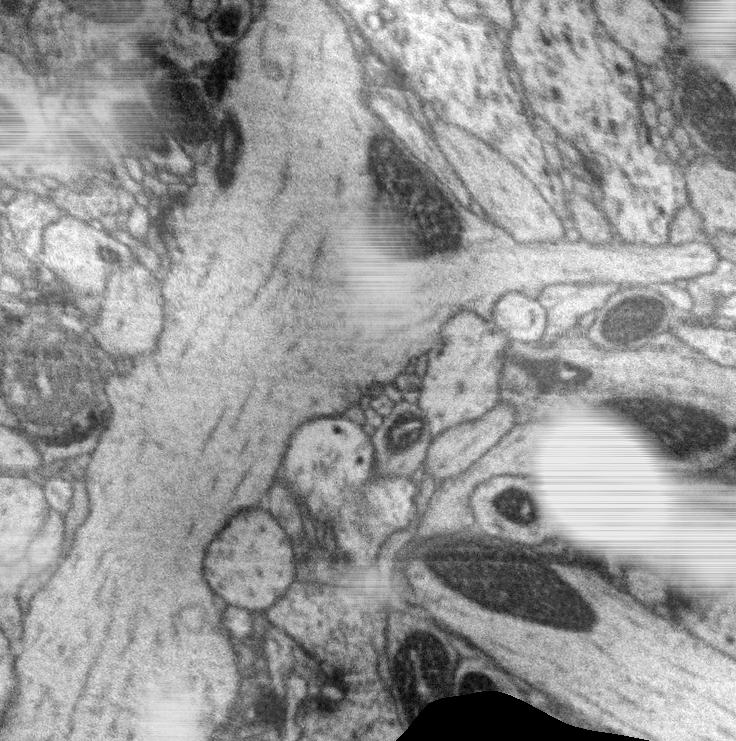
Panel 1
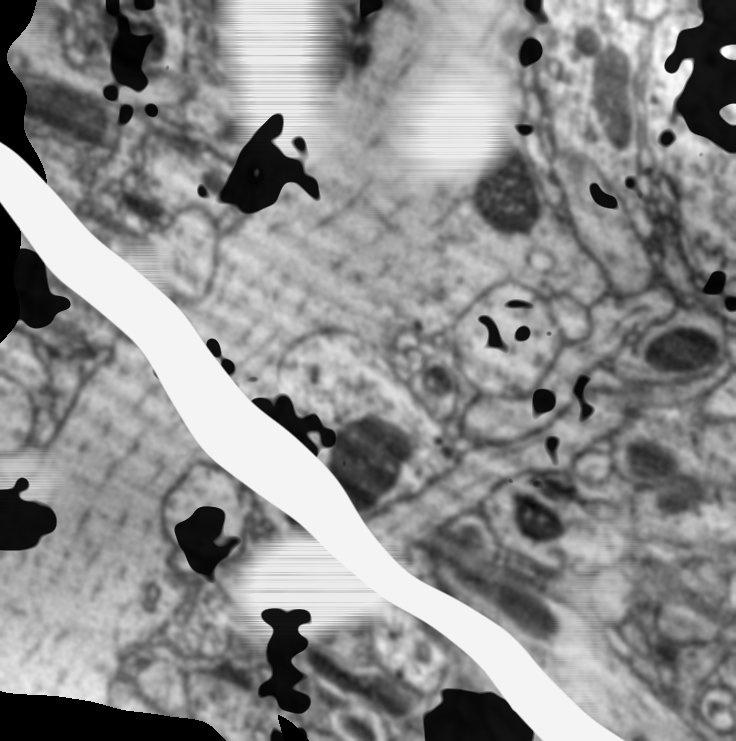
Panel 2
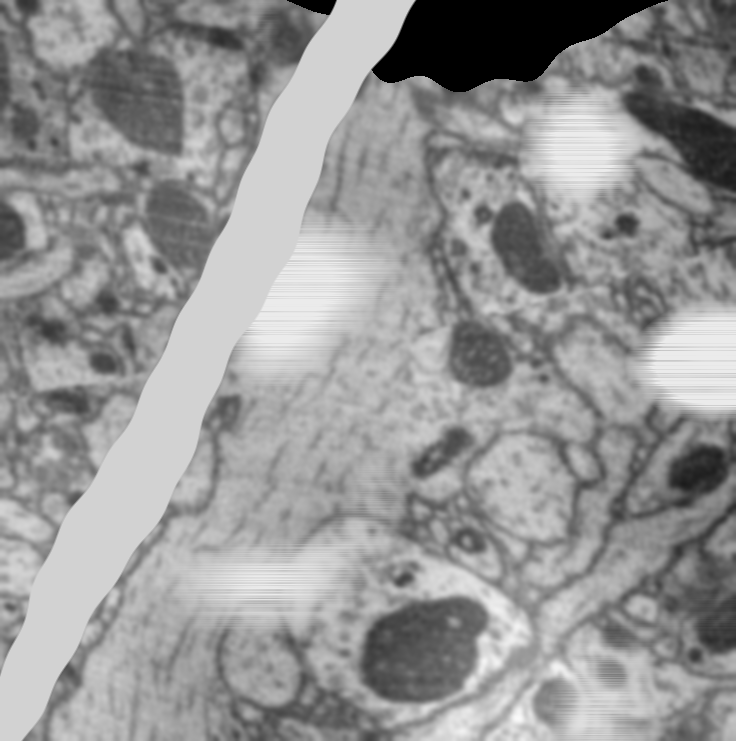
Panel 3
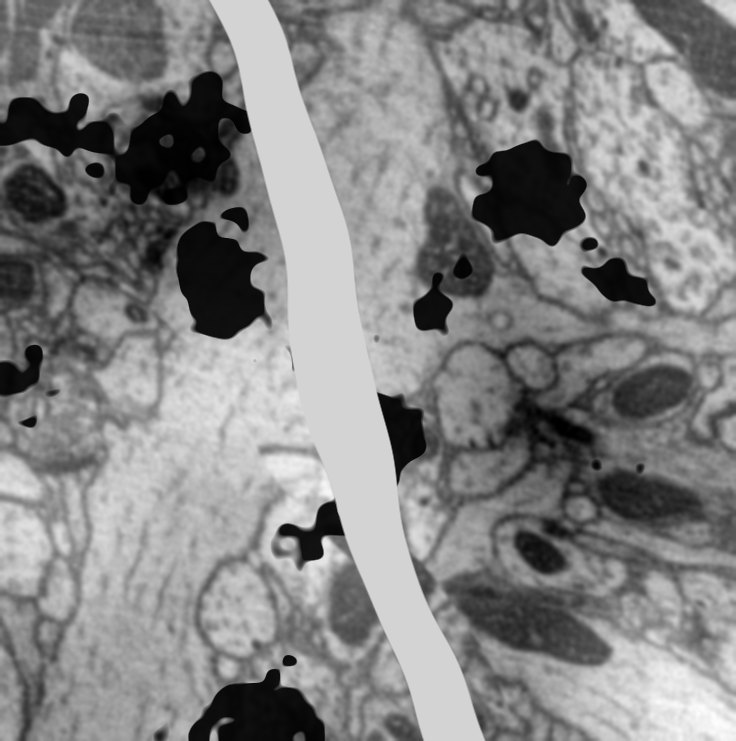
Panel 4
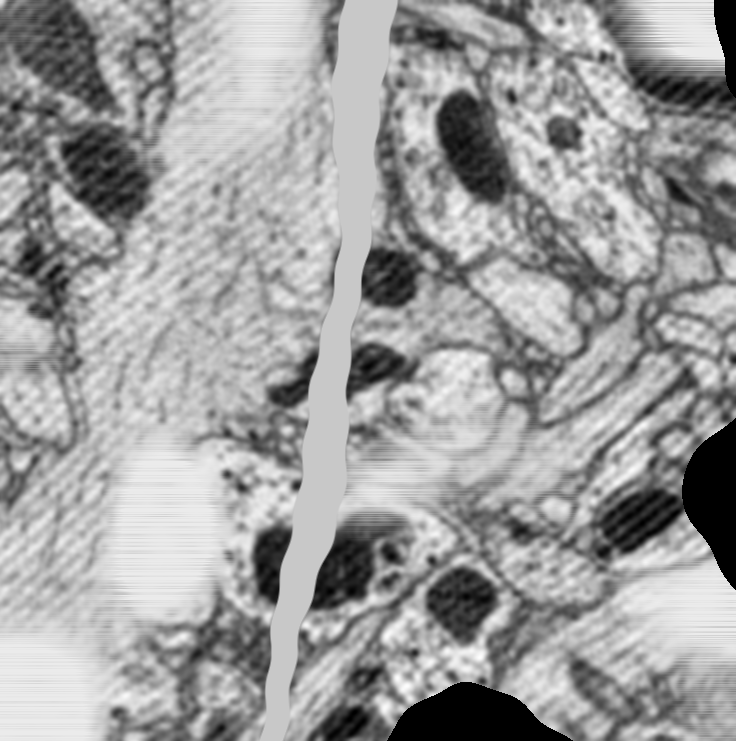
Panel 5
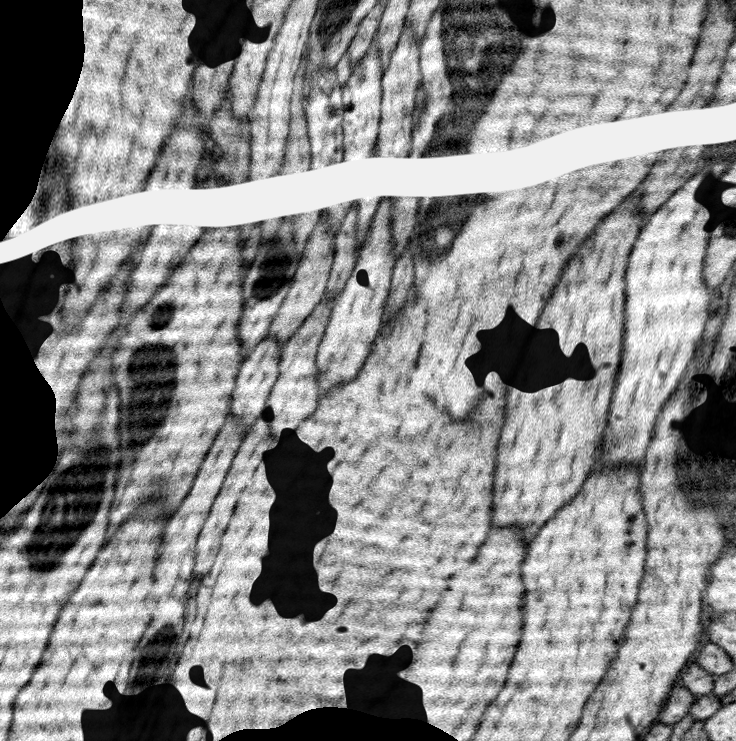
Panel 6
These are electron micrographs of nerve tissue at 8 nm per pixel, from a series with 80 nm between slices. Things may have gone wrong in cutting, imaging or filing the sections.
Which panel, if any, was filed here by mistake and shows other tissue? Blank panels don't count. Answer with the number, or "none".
6

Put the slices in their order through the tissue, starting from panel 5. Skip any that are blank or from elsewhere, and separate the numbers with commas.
5, 3, 2, 4, 1

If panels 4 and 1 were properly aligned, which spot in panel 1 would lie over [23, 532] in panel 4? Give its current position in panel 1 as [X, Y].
[26, 503]

